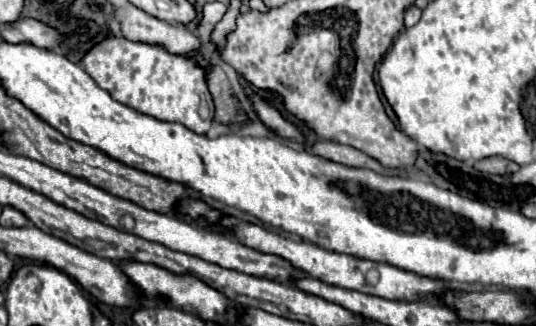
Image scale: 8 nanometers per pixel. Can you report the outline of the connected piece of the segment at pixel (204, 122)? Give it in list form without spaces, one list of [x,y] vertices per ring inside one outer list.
[[[110,36],[82,58],[82,66],[100,88],[110,92],[114,100],[134,108],[136,112],[150,114],[166,122],[178,122],[190,130],[204,130],[204,134],[212,126],[214,104],[204,80],[204,70],[190,58],[174,56],[160,46]]]

